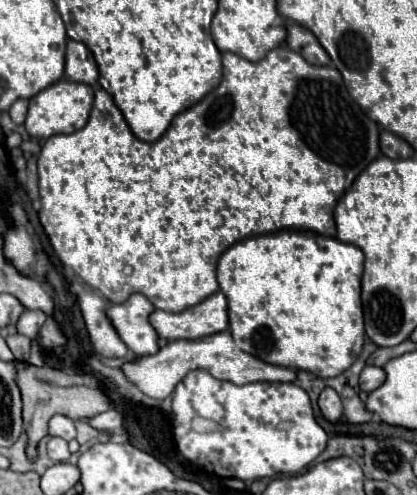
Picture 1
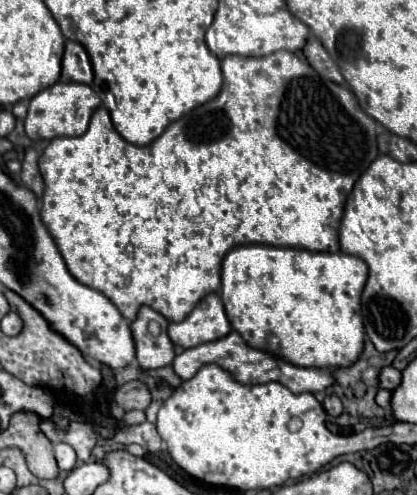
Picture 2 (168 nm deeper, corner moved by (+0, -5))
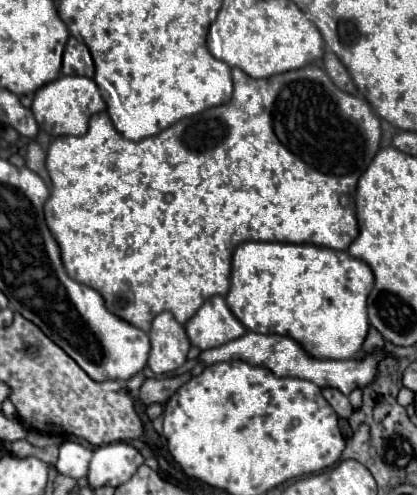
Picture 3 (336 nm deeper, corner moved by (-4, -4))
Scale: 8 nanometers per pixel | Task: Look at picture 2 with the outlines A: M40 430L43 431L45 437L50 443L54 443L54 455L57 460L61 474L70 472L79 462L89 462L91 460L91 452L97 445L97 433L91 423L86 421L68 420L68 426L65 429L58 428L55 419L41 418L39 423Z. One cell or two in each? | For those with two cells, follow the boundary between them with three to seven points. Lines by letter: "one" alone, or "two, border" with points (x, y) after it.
A: two, border (54, 444), (61, 441), (66, 442), (73, 449), (79, 461)

